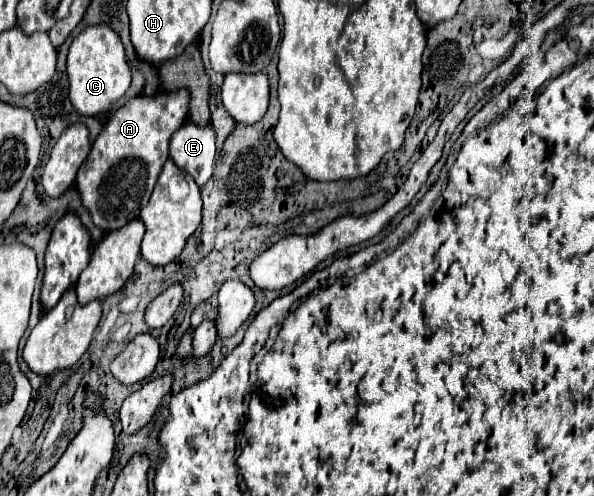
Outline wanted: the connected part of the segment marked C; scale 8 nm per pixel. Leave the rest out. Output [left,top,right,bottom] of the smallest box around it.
[67,24,131,116]

